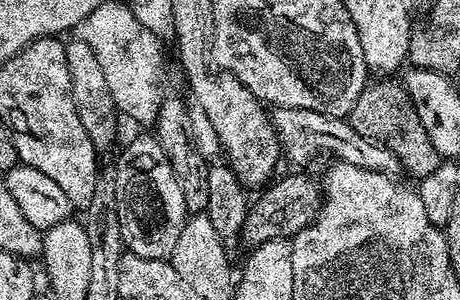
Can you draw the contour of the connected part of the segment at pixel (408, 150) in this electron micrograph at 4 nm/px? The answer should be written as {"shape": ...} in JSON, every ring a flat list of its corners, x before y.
{"shape":[[381,77,370,82,363,93,359,93,359,101,355,101,347,118,355,133,363,133,363,137,371,137,371,141,391,149,391,153,399,157,402,168,414,175,414,180,419,181,427,177,427,173,435,173,435,169,439,169,443,161,442,152,439,147,437,151,438,144,428,136,428,130,423,129,423,121,419,121,419,113,415,113,411,97,396,78]]}

